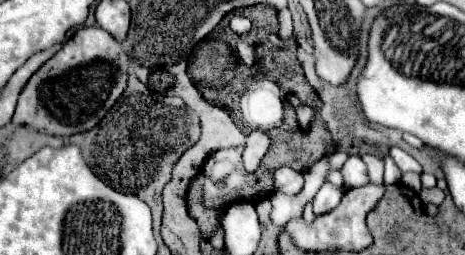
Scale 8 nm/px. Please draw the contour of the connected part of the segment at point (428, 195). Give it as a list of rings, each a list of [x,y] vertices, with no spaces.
[[[433,187],[433,189],[423,189],[421,191],[421,201],[425,203],[425,201],[429,201],[429,203],[435,203],[435,205],[439,205],[441,201],[443,201],[443,191],[439,189],[439,187]]]

